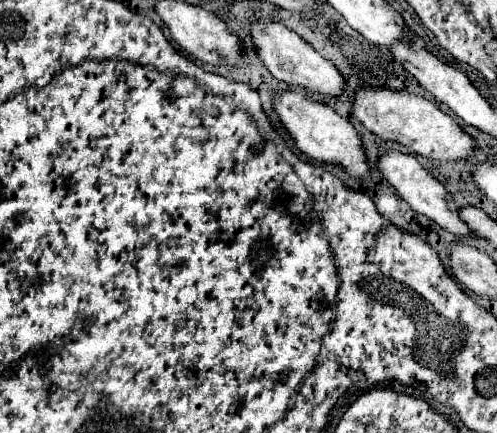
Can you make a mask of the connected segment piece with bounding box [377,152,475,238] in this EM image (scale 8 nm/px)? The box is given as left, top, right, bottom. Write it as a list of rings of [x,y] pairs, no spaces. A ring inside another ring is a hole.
[[[387,152],[383,156],[379,156],[379,162],[377,162],[377,168],[381,172],[381,176],[399,192],[399,196],[419,214],[431,218],[433,222],[437,222],[443,230],[455,234],[455,236],[461,236],[461,238],[467,238],[467,236],[475,236],[473,230],[469,230],[469,226],[459,218],[459,208],[453,206],[451,208],[451,198],[449,198],[449,192],[445,190],[445,186],[435,180],[419,162],[415,156],[411,154],[403,154],[403,152]]]

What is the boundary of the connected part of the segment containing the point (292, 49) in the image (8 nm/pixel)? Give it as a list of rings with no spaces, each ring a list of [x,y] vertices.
[[[257,22],[251,26],[251,38],[255,42],[255,48],[257,48],[261,62],[267,66],[267,70],[277,80],[301,86],[309,92],[333,96],[333,98],[339,98],[345,94],[347,82],[345,82],[343,74],[329,60],[325,60],[317,50],[313,50],[311,44],[307,44],[301,36],[297,36],[293,30],[285,28],[283,24],[275,24],[275,22],[259,24]]]

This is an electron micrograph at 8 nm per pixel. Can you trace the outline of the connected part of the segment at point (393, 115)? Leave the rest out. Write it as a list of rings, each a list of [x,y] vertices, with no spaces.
[[[361,88],[353,98],[353,116],[373,134],[385,140],[399,142],[429,160],[469,160],[477,150],[475,140],[449,114],[441,112],[437,104],[429,102],[427,98],[409,92]]]

